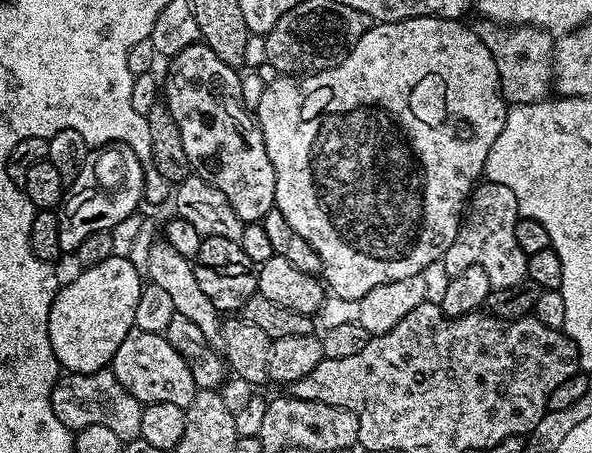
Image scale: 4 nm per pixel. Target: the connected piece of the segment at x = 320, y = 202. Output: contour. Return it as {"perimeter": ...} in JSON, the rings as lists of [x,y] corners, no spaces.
{"perimeter":[[[434,16],[407,18],[390,24],[374,23],[334,68],[302,76],[281,74],[275,82],[264,85],[260,90],[255,119],[267,146],[267,158],[271,158],[271,166],[275,166],[275,207],[302,238],[307,238],[311,250],[319,254],[328,291],[350,302],[361,300],[367,290],[375,290],[375,286],[383,286],[383,282],[399,282],[399,278],[419,276],[424,268],[431,266],[431,262],[444,257],[451,242],[455,242],[469,196],[482,179],[487,154],[491,154],[491,145],[495,138],[499,138],[499,130],[503,130],[503,122],[509,113],[491,50],[483,46],[476,31],[468,28],[465,22]]]}

